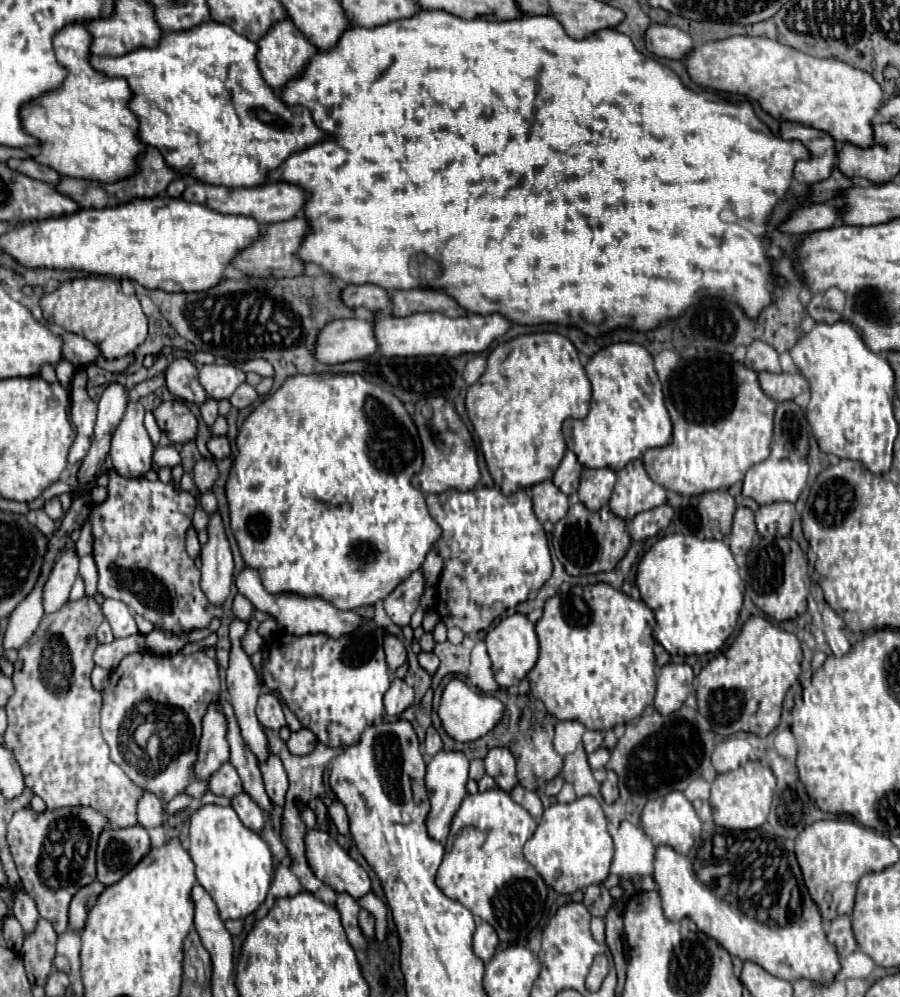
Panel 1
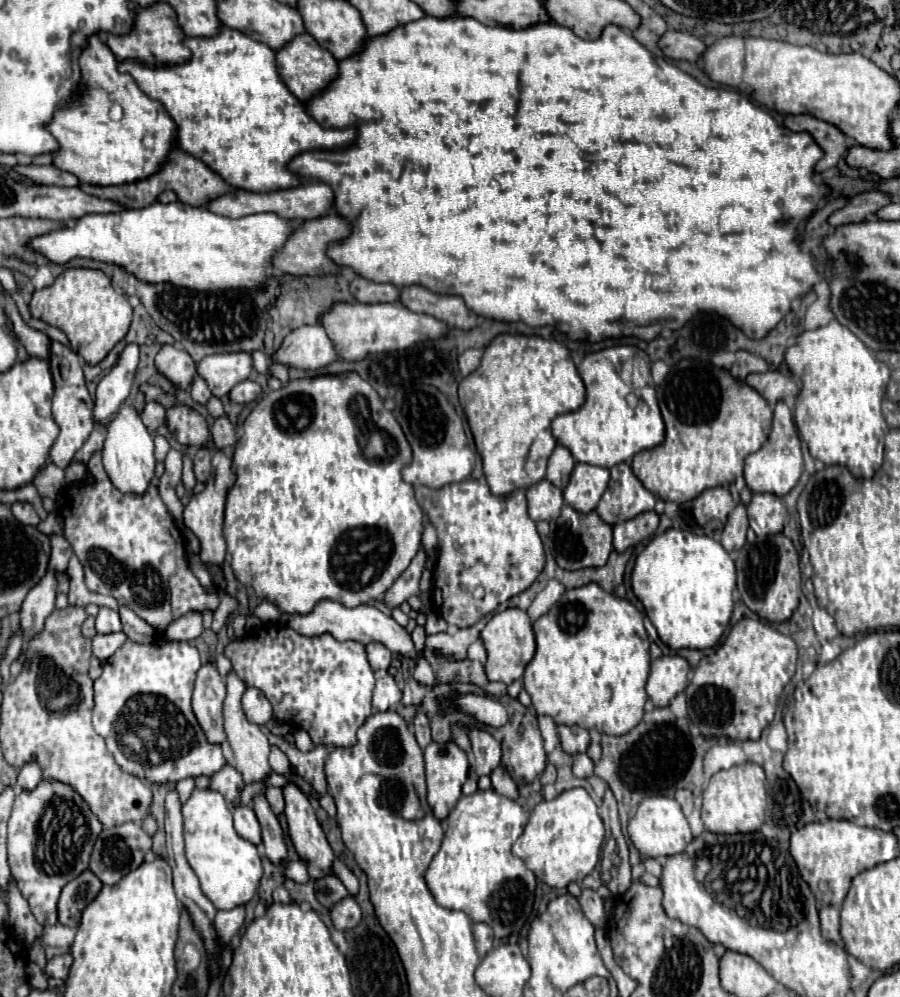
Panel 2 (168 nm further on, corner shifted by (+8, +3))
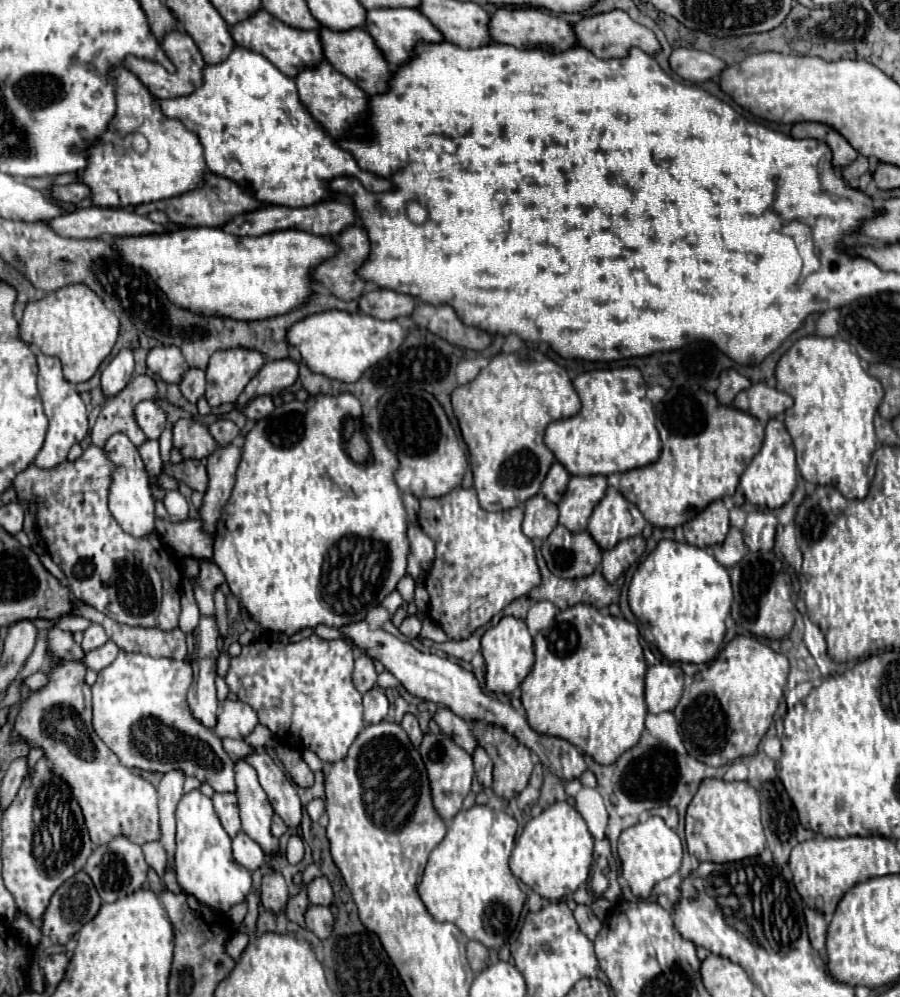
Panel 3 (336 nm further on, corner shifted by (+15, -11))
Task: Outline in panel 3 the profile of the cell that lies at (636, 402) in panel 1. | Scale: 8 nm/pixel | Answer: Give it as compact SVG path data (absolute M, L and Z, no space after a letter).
M637 368L583 372L573 380L583 408L563 420L555 420L545 430L545 444L571 476L621 474L625 470L655 462L661 440L655 428L653 404L641 394L647 390Z

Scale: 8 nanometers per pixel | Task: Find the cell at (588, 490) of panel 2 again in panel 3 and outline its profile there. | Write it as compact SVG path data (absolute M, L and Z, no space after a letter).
M571 476L559 502L559 524L563 524L569 532L583 532L593 508L601 502L605 492L605 476Z

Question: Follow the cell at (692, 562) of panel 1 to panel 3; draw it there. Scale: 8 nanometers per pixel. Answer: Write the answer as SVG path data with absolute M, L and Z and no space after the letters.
M661 540L657 548L639 564L629 586L629 606L639 622L649 624L655 644L671 662L703 664L715 659L723 643L723 624L729 616L733 590L729 572L705 550L675 540Z

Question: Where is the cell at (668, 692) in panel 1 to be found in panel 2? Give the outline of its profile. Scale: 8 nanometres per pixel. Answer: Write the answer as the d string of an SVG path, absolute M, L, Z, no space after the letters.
M660 656L652 660L652 670L646 682L646 694L656 708L664 708L670 700L688 686L688 662L680 656Z

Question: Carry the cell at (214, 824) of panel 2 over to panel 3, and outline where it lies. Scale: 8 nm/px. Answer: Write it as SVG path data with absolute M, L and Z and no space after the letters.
M191 790L181 796L177 810L177 832L175 832L175 856L173 870L179 886L193 894L201 904L213 906L221 912L229 912L231 906L245 900L251 890L251 872L239 866L231 854L231 838L223 830L211 798L203 796L199 790Z

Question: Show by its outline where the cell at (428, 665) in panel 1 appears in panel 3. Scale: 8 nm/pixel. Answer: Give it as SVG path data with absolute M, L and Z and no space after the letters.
M409 614L409 616L403 620L403 624L401 624L399 630L401 630L405 636L409 636L409 638L417 638L419 632L421 632L421 620L417 618L417 614Z

